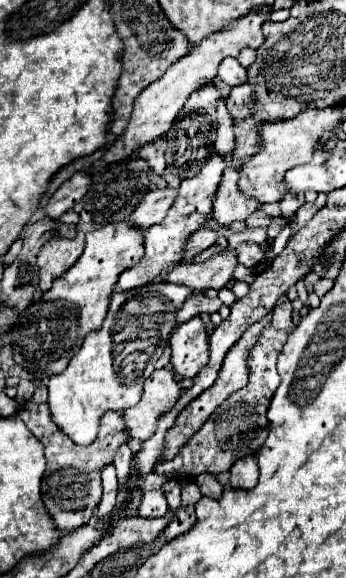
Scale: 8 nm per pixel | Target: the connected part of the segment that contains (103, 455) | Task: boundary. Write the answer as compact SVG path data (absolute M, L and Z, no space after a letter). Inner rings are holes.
M24 403L18 409L18 417L26 423L26 427L34 433L36 439L42 441L48 469L42 479L42 497L44 505L50 511L50 515L56 521L58 531L72 531L80 525L86 525L92 519L92 513L96 509L96 503L100 503L102 497L102 485L100 481L100 469L114 461L116 449L124 445L128 437L128 429L124 425L122 413L108 411L100 421L100 433L92 445L74 445L68 435L64 435L52 421L48 413L48 405L36 405L36 403ZM62 469L74 469L74 471L62 471Z

